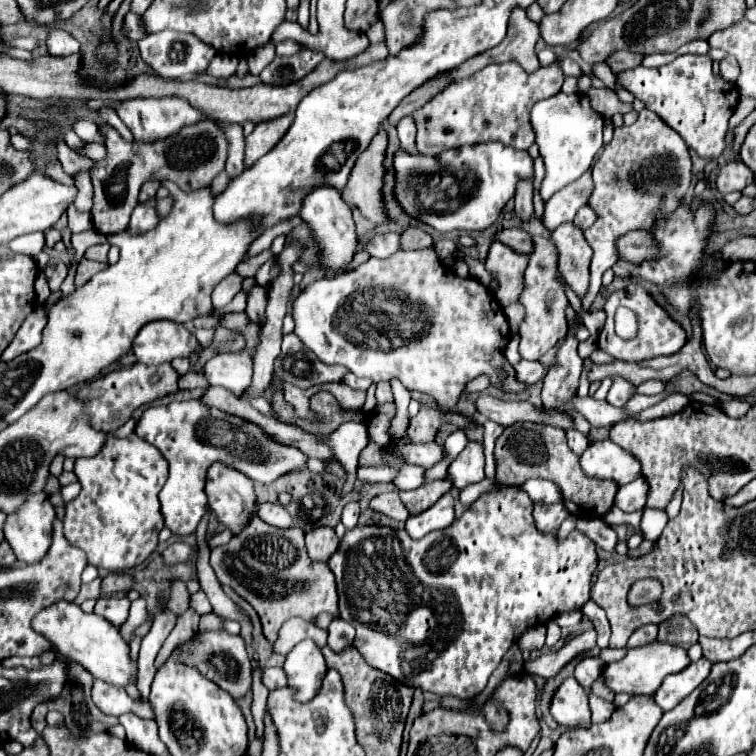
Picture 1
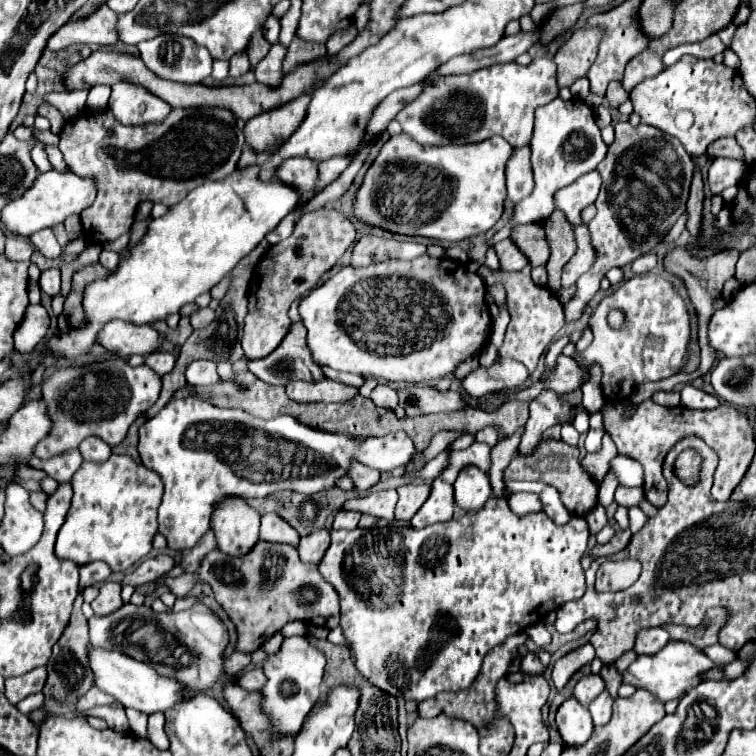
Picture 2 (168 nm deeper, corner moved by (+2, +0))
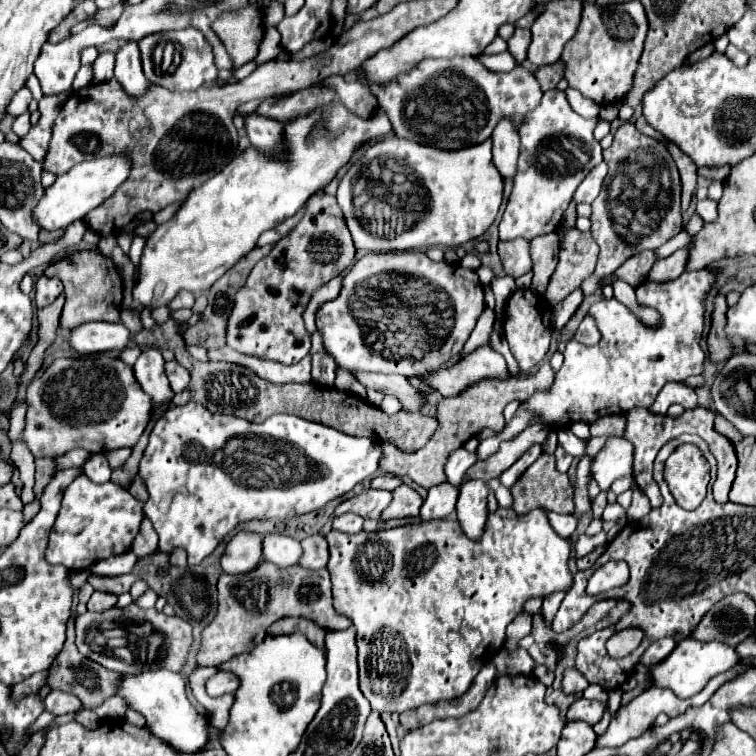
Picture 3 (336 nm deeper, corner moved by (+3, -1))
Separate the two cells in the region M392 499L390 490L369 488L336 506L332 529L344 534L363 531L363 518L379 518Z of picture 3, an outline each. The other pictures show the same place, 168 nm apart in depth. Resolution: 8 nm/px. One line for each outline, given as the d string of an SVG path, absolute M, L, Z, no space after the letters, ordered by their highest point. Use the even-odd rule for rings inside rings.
M369 488L336 506L333 517L351 512L360 518L379 518L392 499L390 490Z
M345 513L342 516L331 518L333 522L332 529L344 534L358 534L363 531L363 518L360 518L355 513Z

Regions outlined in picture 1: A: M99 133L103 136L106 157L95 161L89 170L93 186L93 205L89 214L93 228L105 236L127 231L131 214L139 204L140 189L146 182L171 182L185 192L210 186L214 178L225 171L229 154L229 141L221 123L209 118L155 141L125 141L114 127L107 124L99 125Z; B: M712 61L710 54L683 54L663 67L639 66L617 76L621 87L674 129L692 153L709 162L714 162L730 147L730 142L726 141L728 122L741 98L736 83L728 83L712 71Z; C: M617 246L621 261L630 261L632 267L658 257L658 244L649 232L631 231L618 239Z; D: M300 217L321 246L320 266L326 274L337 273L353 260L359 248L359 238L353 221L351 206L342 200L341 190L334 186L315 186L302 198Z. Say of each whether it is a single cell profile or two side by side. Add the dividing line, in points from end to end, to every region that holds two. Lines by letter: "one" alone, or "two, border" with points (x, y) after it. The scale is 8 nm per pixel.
A: one
B: one
C: one
D: one

